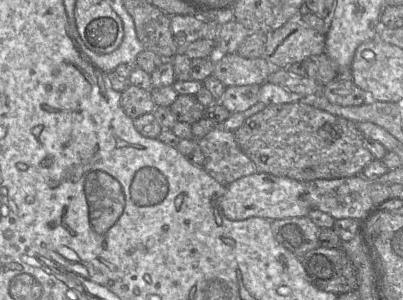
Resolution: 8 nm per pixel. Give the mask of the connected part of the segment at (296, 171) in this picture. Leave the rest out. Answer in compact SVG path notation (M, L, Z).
M301 102L268 105L247 118L233 133L240 150L255 164L256 173L269 173L298 181L338 179L360 175L365 166L374 160L364 146L365 137L357 123Z

